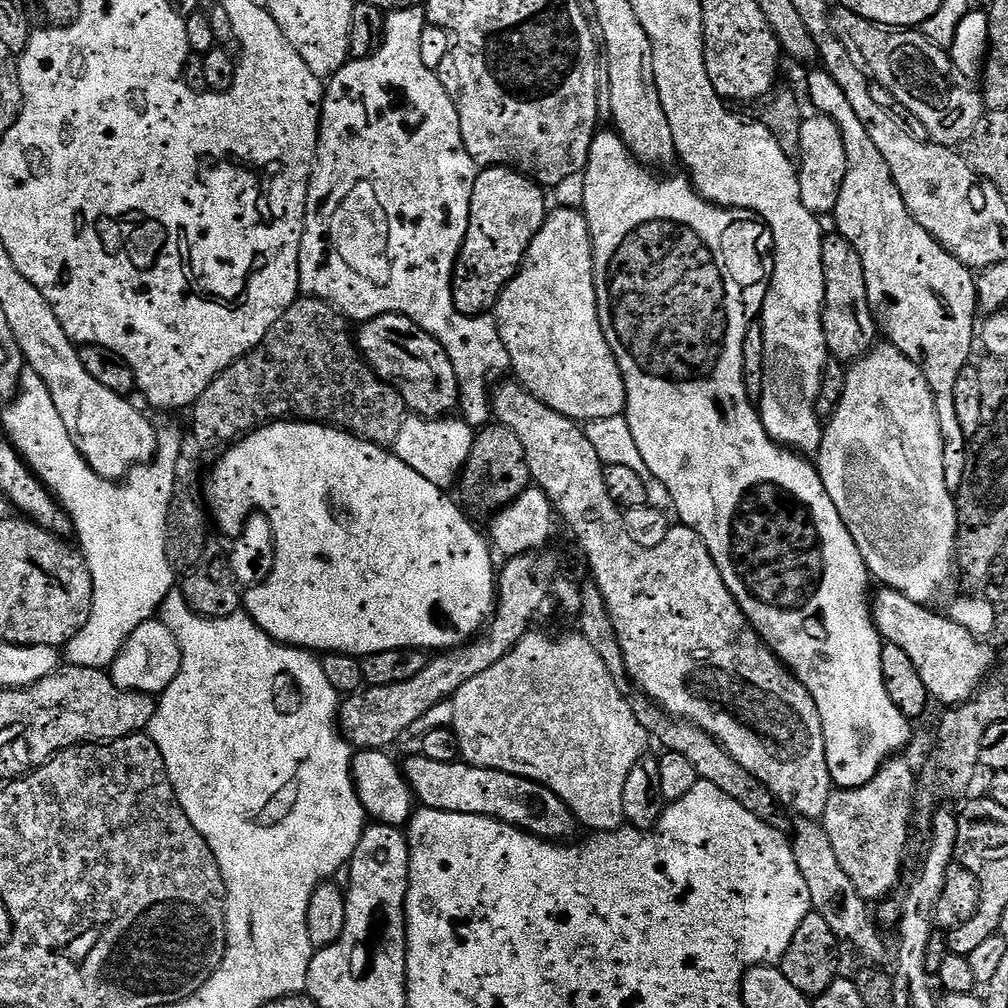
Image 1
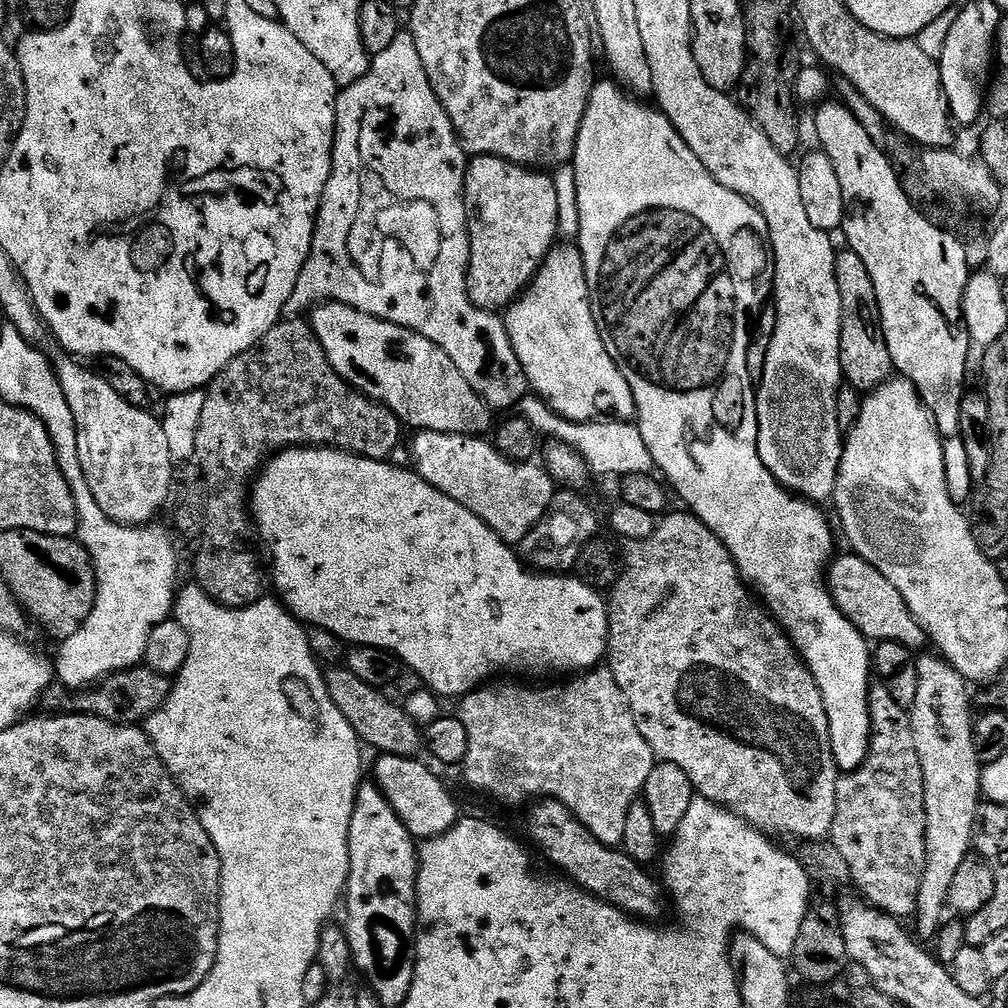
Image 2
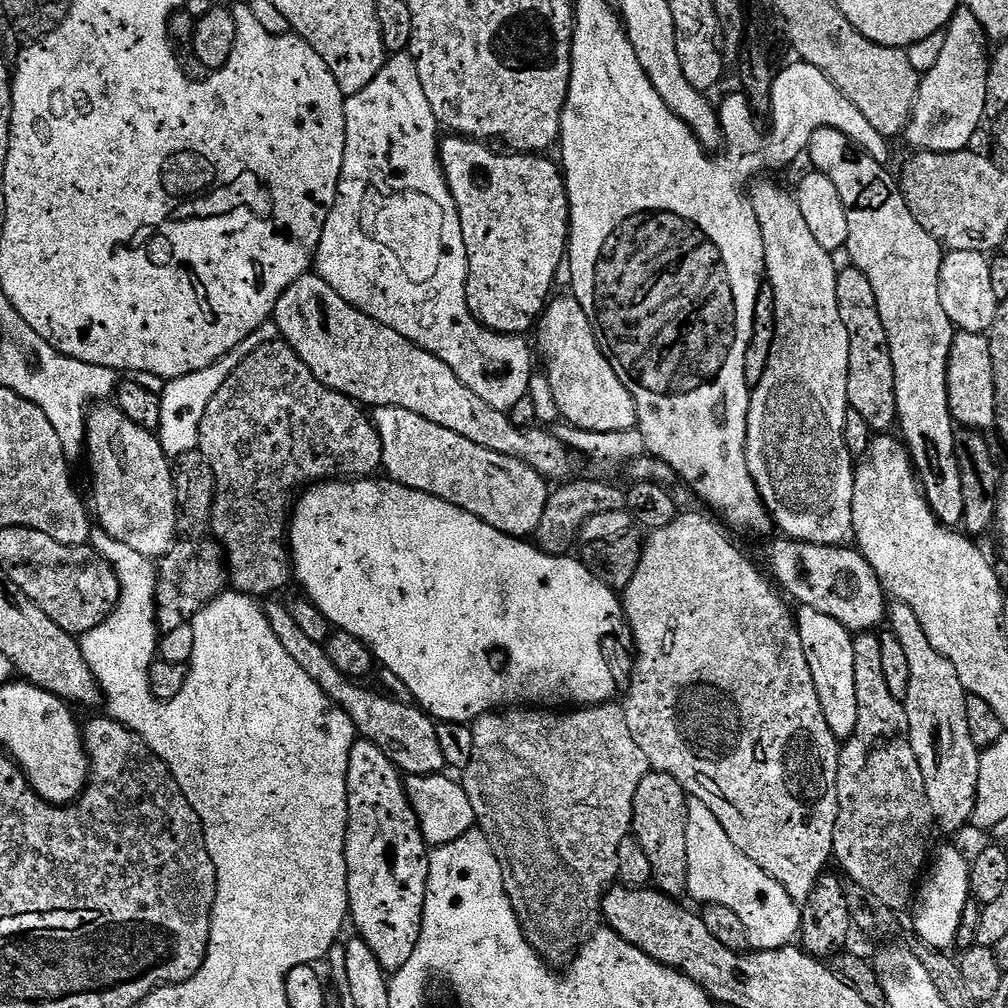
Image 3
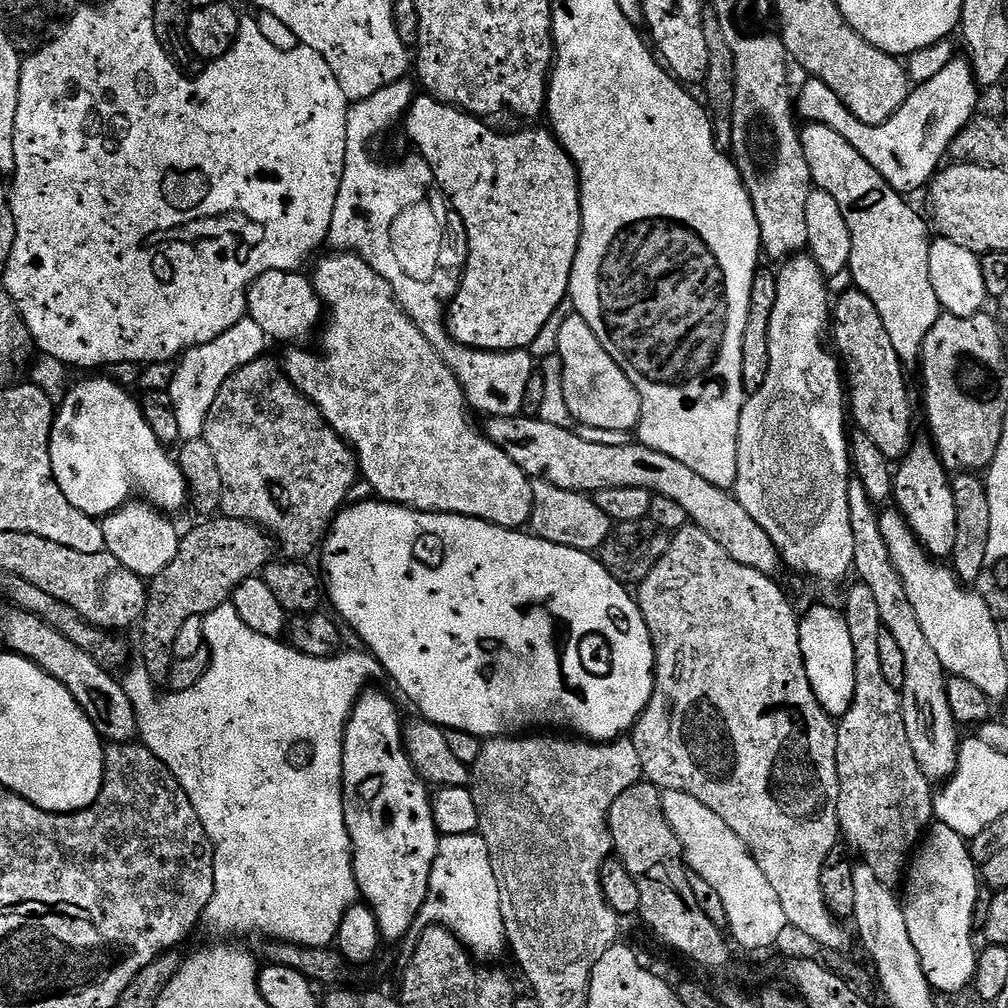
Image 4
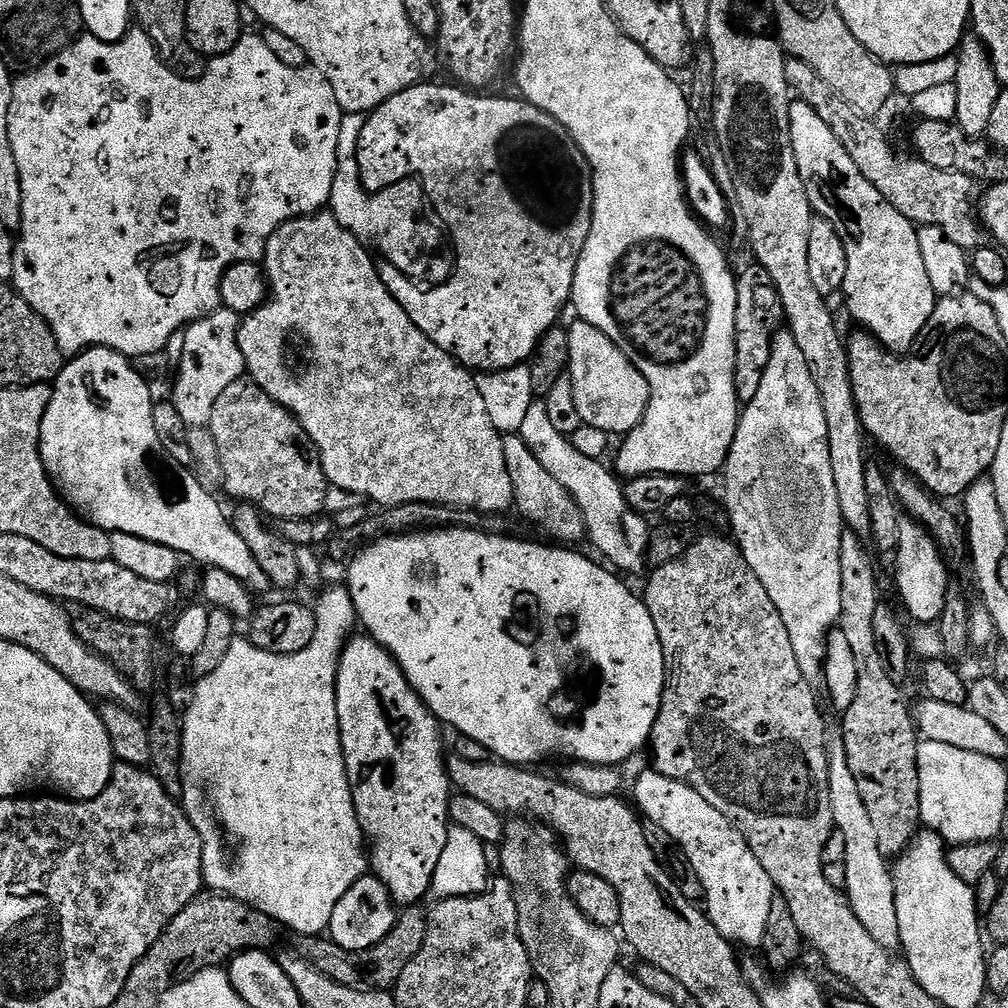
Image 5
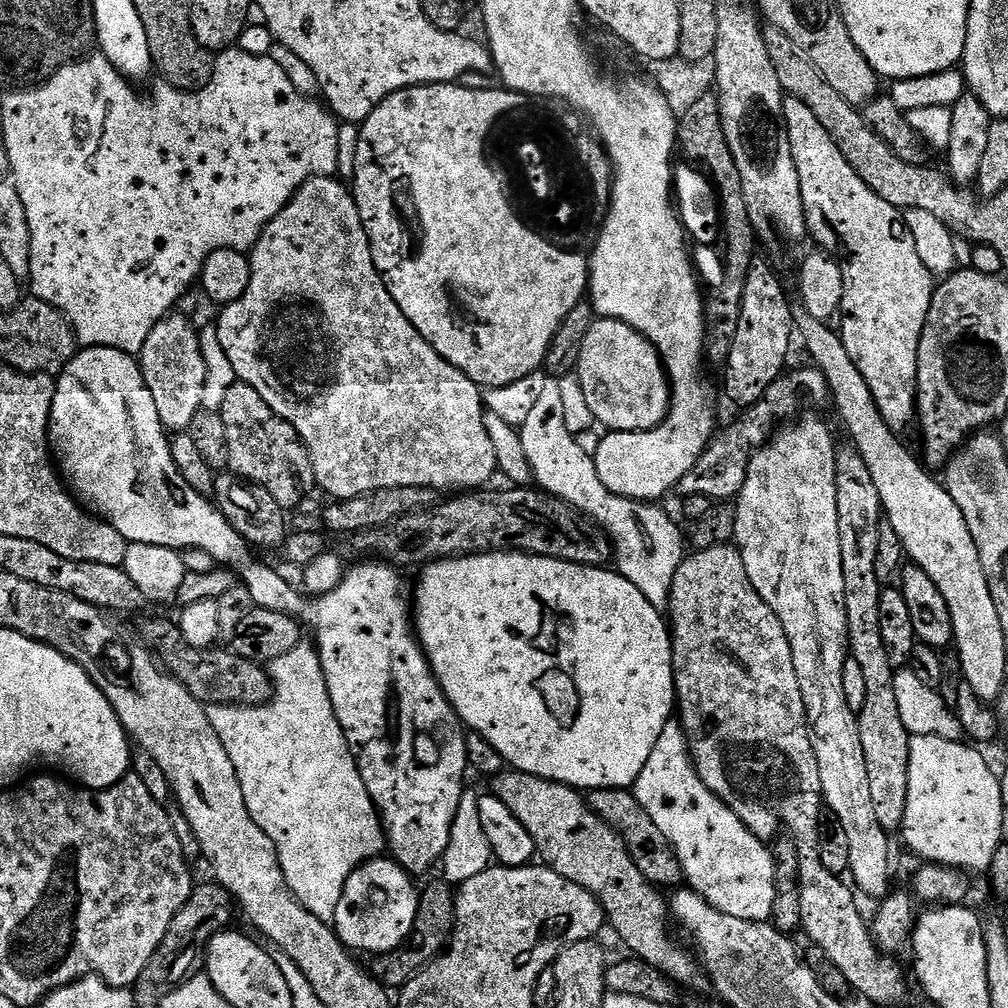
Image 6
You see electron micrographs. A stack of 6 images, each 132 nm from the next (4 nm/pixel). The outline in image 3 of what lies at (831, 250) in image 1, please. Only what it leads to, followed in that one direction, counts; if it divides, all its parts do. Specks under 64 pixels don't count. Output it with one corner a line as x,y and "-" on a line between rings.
845,266
836,273
836,285
838,314
842,314
842,326
846,326
846,334
850,334
850,366
846,378
848,406
862,414
873,433
891,433
898,424
894,362
890,358
886,326
882,326
882,314
878,314
878,302
874,298
874,289
870,287
870,278
866,278
862,270

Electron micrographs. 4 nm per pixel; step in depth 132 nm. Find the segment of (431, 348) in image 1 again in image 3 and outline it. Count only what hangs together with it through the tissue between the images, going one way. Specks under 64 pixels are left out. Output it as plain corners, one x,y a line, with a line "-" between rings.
306,274
298,278
298,282
291,284
282,298
278,298
274,319
280,331
279,339
289,344
294,354
298,354
298,358
302,358
306,366
310,366
310,374
314,374
314,378
318,378
318,382
322,382
330,390
356,401
357,405
367,406
372,410
401,408
411,410
414,414
422,414
422,418
446,430
454,430
454,434
462,434
462,438
470,438
470,442
486,446
486,450
494,450
494,454
518,458
518,462
530,466
549,482
564,482
573,475
573,453
555,434
540,426
519,428
509,413
494,410
494,406
482,402
482,398
478,398
478,394
474,394
470,386
460,381
458,374
454,374
454,370
450,370
450,366
446,366
442,358
410,342
410,338
402,338
398,330
390,330
390,326
382,326
382,322
350,306
350,302
346,302
346,298
342,298
338,290
334,290
334,286
330,286
320,276

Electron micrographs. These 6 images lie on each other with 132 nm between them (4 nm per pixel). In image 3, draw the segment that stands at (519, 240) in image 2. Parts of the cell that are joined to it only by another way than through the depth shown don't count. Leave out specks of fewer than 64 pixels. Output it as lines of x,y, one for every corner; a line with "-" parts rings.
448,134
440,141
440,165
444,167
444,177
448,183
450,194
454,198
456,208
460,212
460,225
462,226
462,238
466,242
466,254
468,255
468,285
466,286
466,298
474,318
479,324
485,324
490,330
502,332
506,336
528,334
537,327
538,321
548,307
548,301
553,295
552,283
556,275
562,272
566,264
568,254
568,191
564,185
564,173
561,165
555,159
547,160
544,154
507,154
499,156
491,152
487,143
471,139
459,134

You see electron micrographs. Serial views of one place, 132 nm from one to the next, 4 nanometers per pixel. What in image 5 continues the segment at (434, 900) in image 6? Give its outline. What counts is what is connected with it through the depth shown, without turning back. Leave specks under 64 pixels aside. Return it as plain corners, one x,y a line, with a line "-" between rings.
408,906
397,915
396,925
392,933
382,942
370,946
366,950
346,950
338,946
330,938
320,936
295,937
295,947
301,956
305,957
312,967
324,972
334,982
347,988
363,988
365,990
392,990
395,989
398,978
402,978
402,970
410,966
414,954
422,950
422,942
426,942
428,929
428,912
420,906

